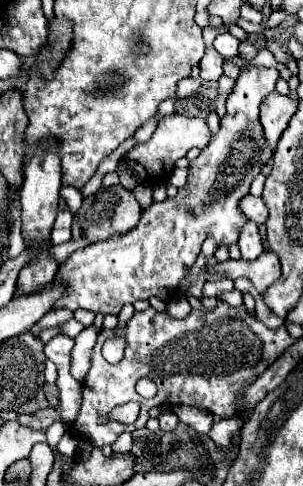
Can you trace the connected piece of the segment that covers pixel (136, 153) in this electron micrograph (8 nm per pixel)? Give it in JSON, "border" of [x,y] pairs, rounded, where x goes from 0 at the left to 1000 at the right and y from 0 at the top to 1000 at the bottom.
{"border":[[[561,235],[521,251],[521,263],[488,292],[442,300],[422,317],[409,317],[409,325],[389,337],[389,350],[429,350],[469,374],[488,374],[488,379],[548,374],[554,362],[568,358],[574,333],[587,325],[607,325],[627,305],[673,305],[686,292],[693,292],[693,267],[667,243],[620,243],[607,235]]]}

